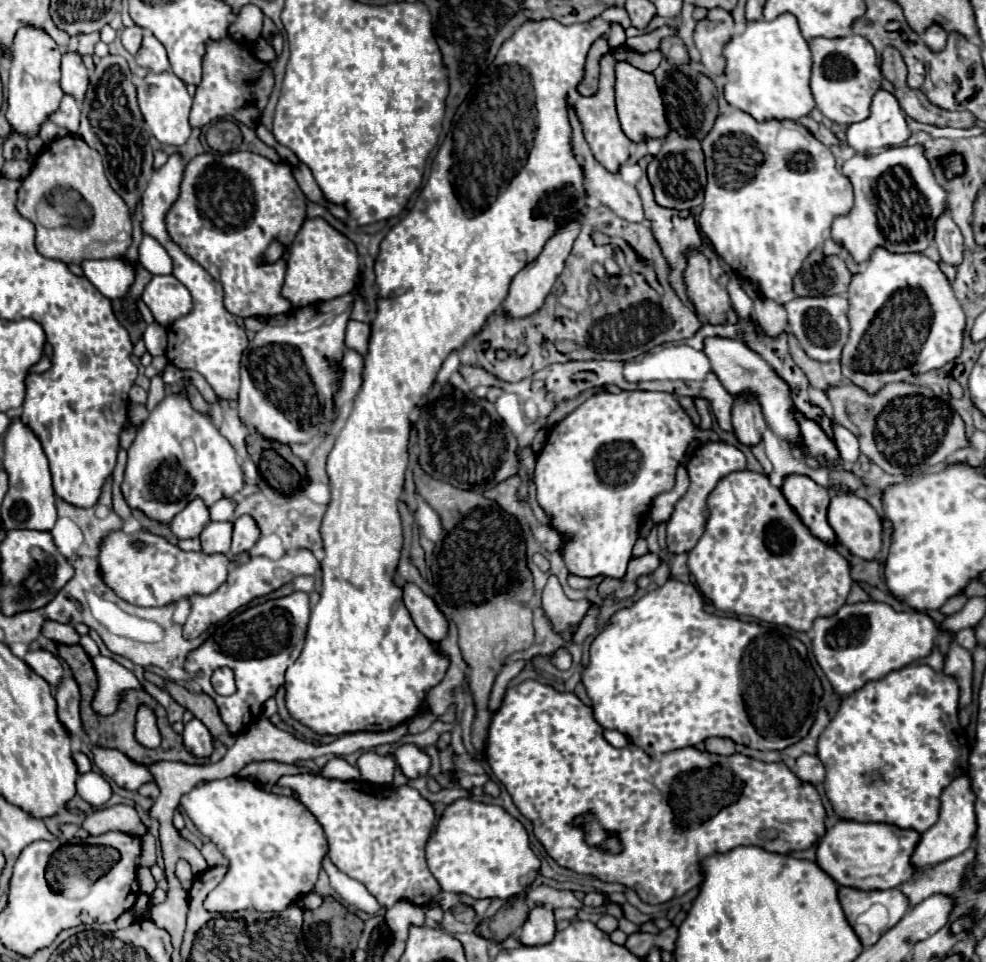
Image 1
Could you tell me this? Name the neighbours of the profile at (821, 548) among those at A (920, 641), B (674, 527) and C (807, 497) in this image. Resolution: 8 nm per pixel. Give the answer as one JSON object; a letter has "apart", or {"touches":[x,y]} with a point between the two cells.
{"A":{"touches":[826,617]},"B":{"touches":[708,506]},"C":{"touches":[802,520]}}

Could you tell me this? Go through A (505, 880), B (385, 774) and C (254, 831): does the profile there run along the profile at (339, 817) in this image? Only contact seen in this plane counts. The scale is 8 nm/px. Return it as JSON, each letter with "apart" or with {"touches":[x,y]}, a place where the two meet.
{"A":{"touches":[426,860]},"B":{"touches":[375,783]},"C":{"touches":[316,821]}}

